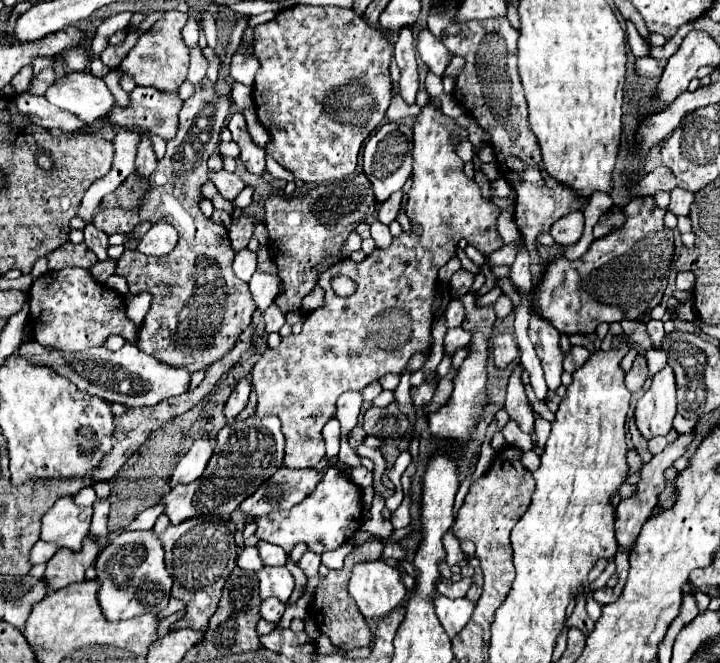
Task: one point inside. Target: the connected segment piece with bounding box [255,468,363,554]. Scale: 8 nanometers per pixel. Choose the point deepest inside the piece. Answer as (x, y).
(331, 514)

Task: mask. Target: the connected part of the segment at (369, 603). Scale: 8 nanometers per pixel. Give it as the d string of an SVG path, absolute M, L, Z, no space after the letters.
M373 560L353 566L349 594L363 616L385 616L403 602L407 590L397 568Z

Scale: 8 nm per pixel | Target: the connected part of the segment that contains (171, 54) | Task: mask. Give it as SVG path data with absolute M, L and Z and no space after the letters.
M165 12L163 18L159 18L131 48L127 58L121 62L121 70L129 74L139 86L155 84L157 88L161 88L161 92L177 92L189 68L189 50L181 38L181 30L187 18L189 14L185 12Z

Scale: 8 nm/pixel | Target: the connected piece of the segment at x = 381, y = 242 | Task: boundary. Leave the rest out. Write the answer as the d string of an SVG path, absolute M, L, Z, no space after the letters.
M378 220L370 226L371 237L374 239L376 247L385 249L391 245L393 236L390 233L389 227L382 224Z

